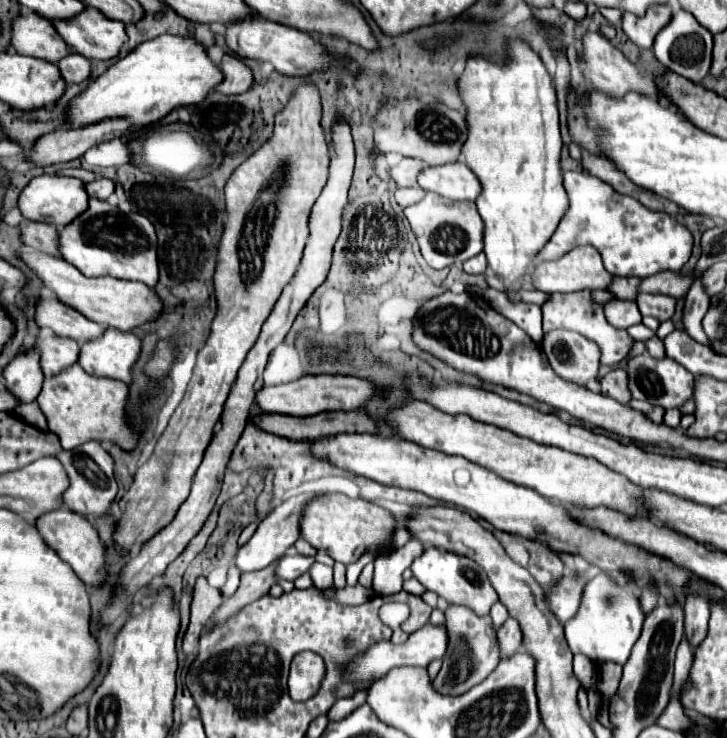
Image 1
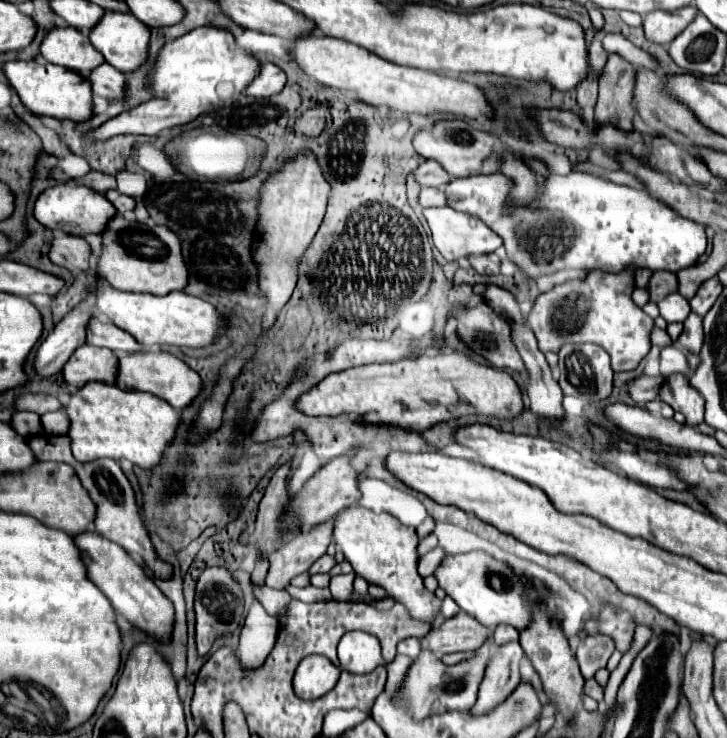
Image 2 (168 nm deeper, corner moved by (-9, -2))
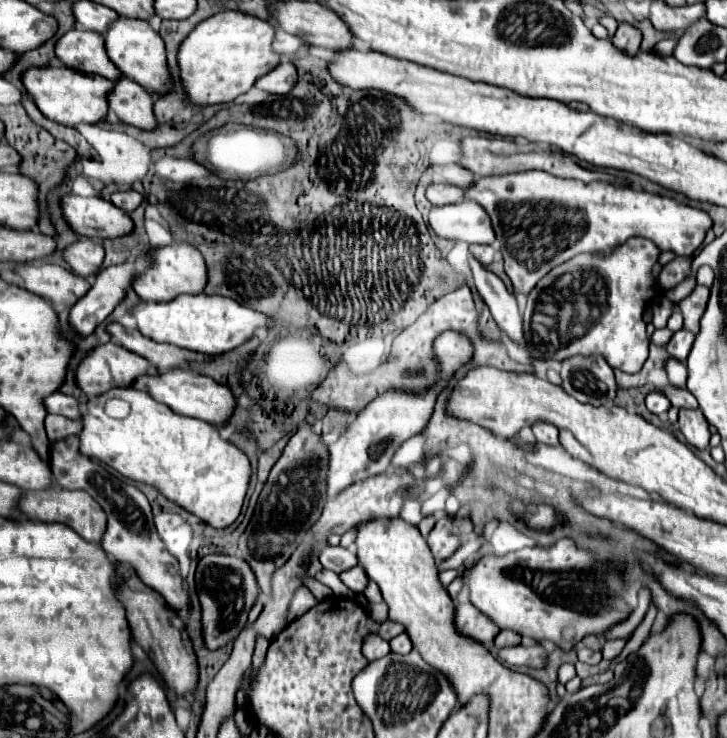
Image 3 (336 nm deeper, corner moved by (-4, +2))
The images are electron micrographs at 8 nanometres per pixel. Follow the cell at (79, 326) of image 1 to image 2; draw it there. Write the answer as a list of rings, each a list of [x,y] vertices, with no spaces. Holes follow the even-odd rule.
[[[96,315],[90,317],[90,321],[86,325],[86,343],[96,345],[96,347],[108,347],[118,355],[120,353],[122,355],[136,353],[136,351],[142,349],[128,331],[116,327],[110,321],[102,321]]]

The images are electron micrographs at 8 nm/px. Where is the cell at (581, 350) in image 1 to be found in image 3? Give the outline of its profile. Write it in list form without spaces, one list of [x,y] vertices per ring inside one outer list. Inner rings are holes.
[[[571,357],[561,363],[563,389],[581,403],[613,405],[617,383],[603,357]]]

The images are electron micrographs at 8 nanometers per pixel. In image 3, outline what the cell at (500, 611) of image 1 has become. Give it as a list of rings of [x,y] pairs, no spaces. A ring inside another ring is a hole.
[[[503,629],[499,631],[499,635],[495,637],[495,647],[501,649],[501,647],[509,647],[509,645],[519,645],[521,643],[521,635],[511,631],[511,629]]]

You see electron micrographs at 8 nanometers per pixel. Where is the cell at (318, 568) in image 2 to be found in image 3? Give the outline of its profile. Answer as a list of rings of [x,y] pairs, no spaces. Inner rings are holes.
[[[327,547],[327,549],[323,549],[321,555],[319,555],[319,561],[323,563],[325,569],[331,569],[335,573],[343,573],[343,571],[347,571],[347,569],[351,569],[359,563],[355,553],[351,553],[345,547]]]

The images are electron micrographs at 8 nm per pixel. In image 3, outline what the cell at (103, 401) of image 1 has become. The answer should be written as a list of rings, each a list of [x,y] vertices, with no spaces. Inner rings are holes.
[[[131,387],[129,389],[111,389],[107,393],[103,393],[101,397],[97,397],[97,405],[89,401],[87,413],[83,415],[83,431],[81,431],[79,439],[81,439],[83,455],[95,457],[95,459],[107,463],[109,467],[113,467],[115,471],[119,471],[121,475],[125,475],[137,483],[155,487],[163,497],[167,497],[169,501],[173,501],[181,509],[193,513],[203,523],[207,523],[215,529],[229,527],[241,513],[243,499],[245,499],[249,479],[251,479],[251,463],[249,463],[247,455],[241,449],[237,449],[233,443],[223,439],[219,435],[219,429],[215,429],[213,425],[209,425],[201,419],[185,417],[185,415],[171,411],[167,405],[157,403],[145,391],[135,391]],[[111,397],[125,399],[131,405],[131,413],[125,419],[113,419],[105,413],[105,401]]]

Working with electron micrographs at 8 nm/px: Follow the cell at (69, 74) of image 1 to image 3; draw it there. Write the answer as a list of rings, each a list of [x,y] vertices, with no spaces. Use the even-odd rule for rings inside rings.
[[[123,77],[121,81],[115,83],[111,95],[109,95],[109,105],[111,111],[117,115],[121,123],[135,125],[137,129],[153,131],[157,127],[157,119],[153,113],[153,97],[137,85],[135,81]]]

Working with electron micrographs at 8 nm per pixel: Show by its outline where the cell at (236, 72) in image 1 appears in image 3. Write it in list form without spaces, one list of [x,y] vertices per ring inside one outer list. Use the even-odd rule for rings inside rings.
[[[283,61],[273,71],[263,75],[255,83],[255,87],[263,89],[263,91],[269,91],[269,93],[275,93],[275,95],[285,95],[295,87],[295,81],[297,81],[295,65],[289,63],[289,61]]]

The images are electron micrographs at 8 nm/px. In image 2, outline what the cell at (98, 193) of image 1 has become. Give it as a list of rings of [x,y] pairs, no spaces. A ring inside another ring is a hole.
[[[108,191],[106,193],[106,199],[116,207],[118,213],[124,213],[124,211],[134,209],[134,199],[128,197],[128,195],[122,195],[120,191]]]

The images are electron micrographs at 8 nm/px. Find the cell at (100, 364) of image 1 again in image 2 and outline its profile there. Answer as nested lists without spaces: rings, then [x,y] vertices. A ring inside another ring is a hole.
[[[138,351],[134,355],[126,355],[118,359],[118,371],[116,371],[116,387],[124,391],[148,391],[156,397],[162,397],[172,407],[182,409],[186,407],[202,387],[200,375],[192,371],[184,361],[174,357],[166,351]]]

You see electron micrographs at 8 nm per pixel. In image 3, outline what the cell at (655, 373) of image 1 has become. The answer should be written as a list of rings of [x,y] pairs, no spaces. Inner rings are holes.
[[[681,409],[679,411],[679,429],[685,435],[687,443],[703,451],[709,447],[709,423],[699,409]]]

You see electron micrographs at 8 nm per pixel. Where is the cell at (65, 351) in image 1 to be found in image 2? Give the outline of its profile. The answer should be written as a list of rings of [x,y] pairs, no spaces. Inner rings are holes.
[[[82,345],[72,353],[62,369],[68,391],[80,389],[88,381],[114,383],[118,357],[110,349],[100,349],[92,345]]]

